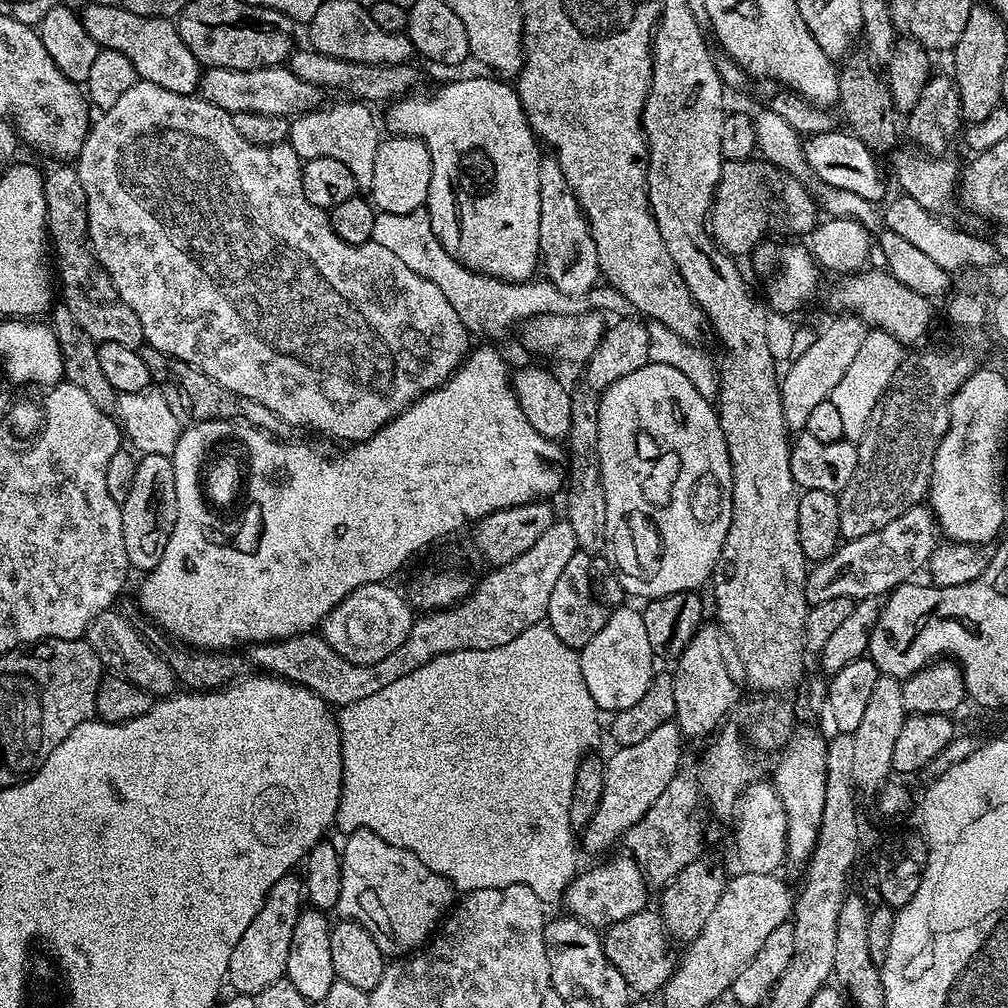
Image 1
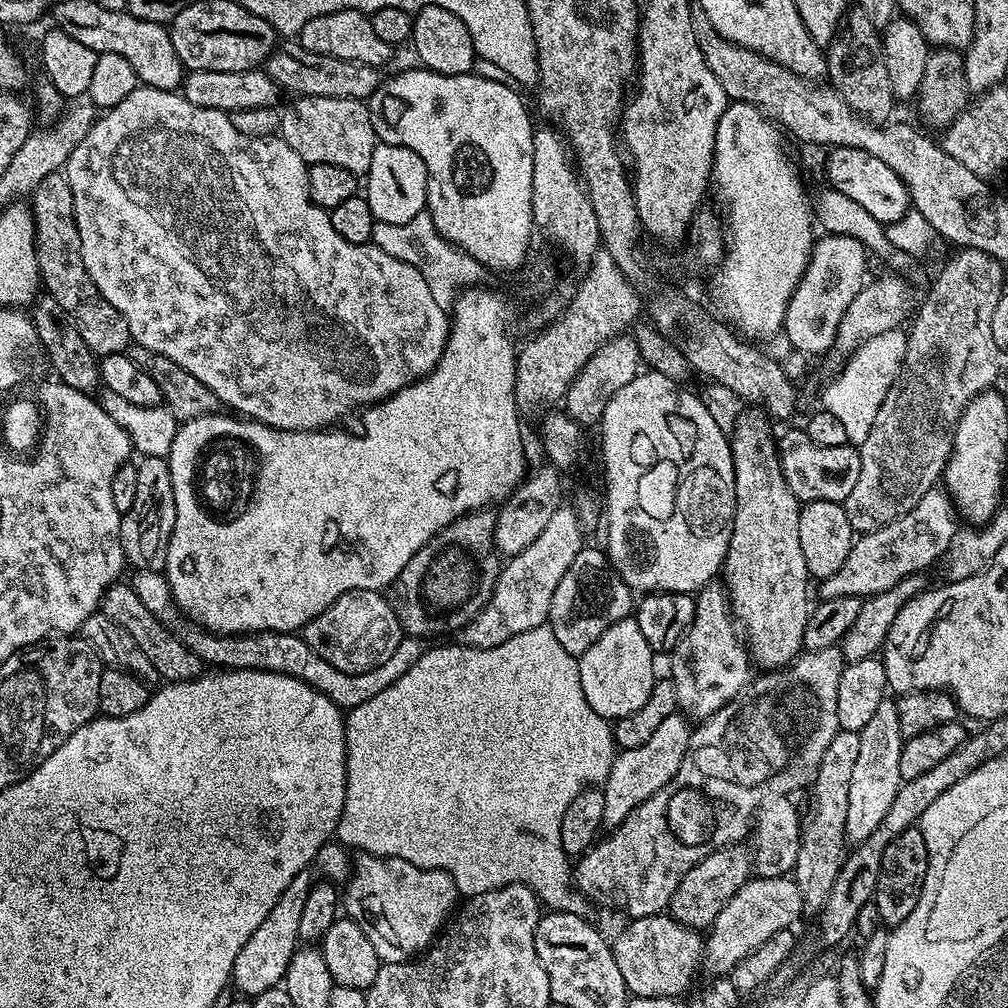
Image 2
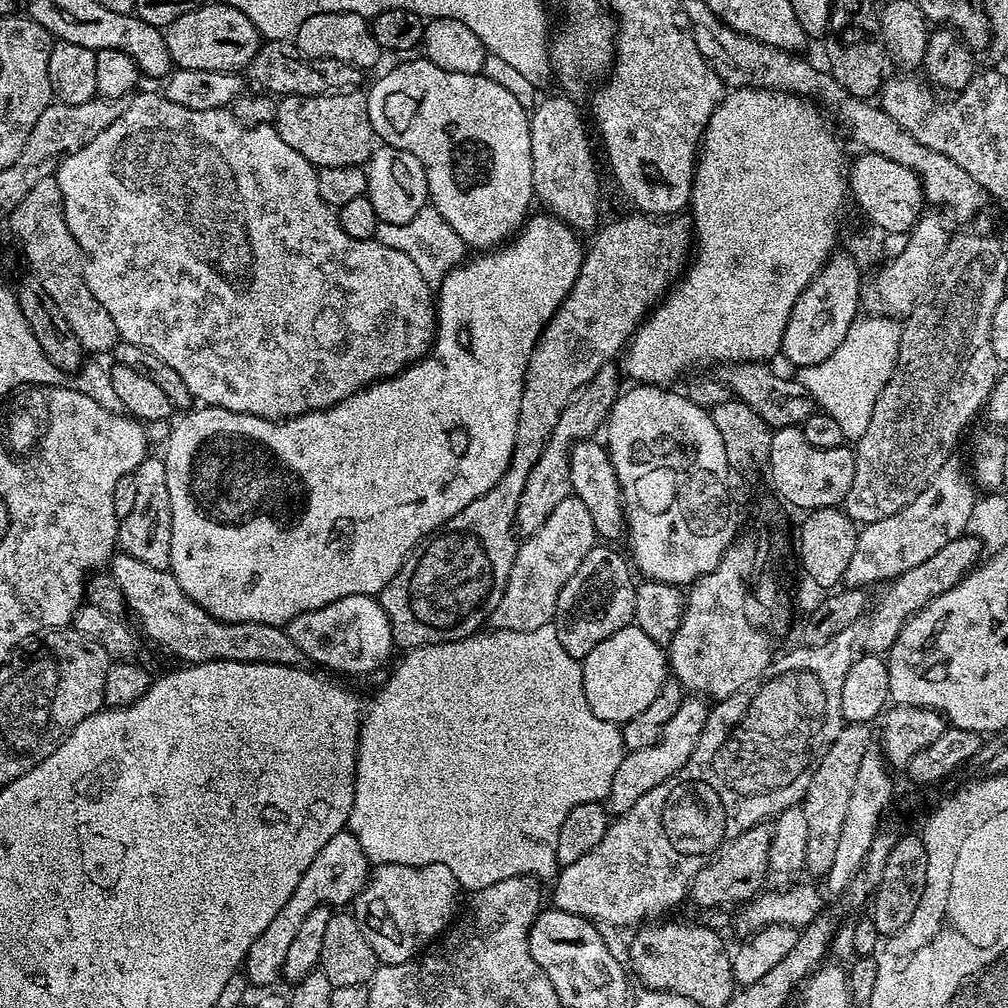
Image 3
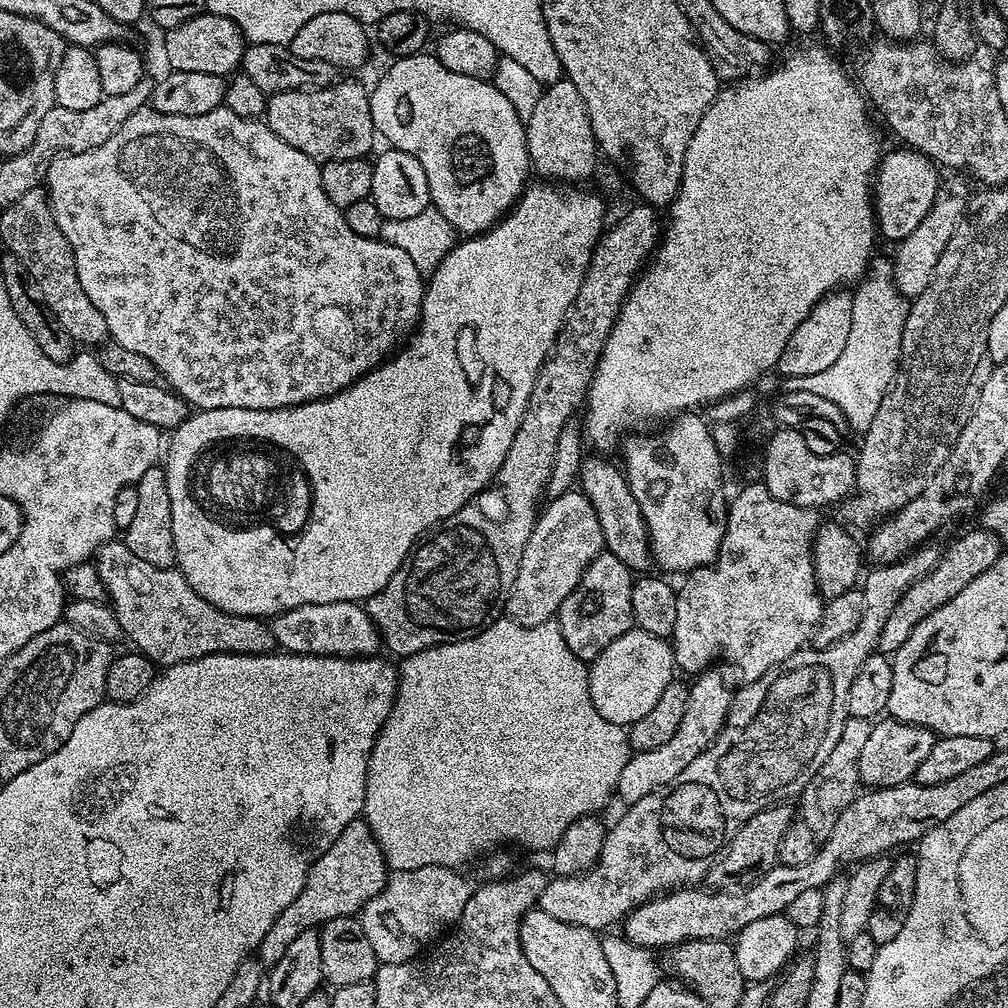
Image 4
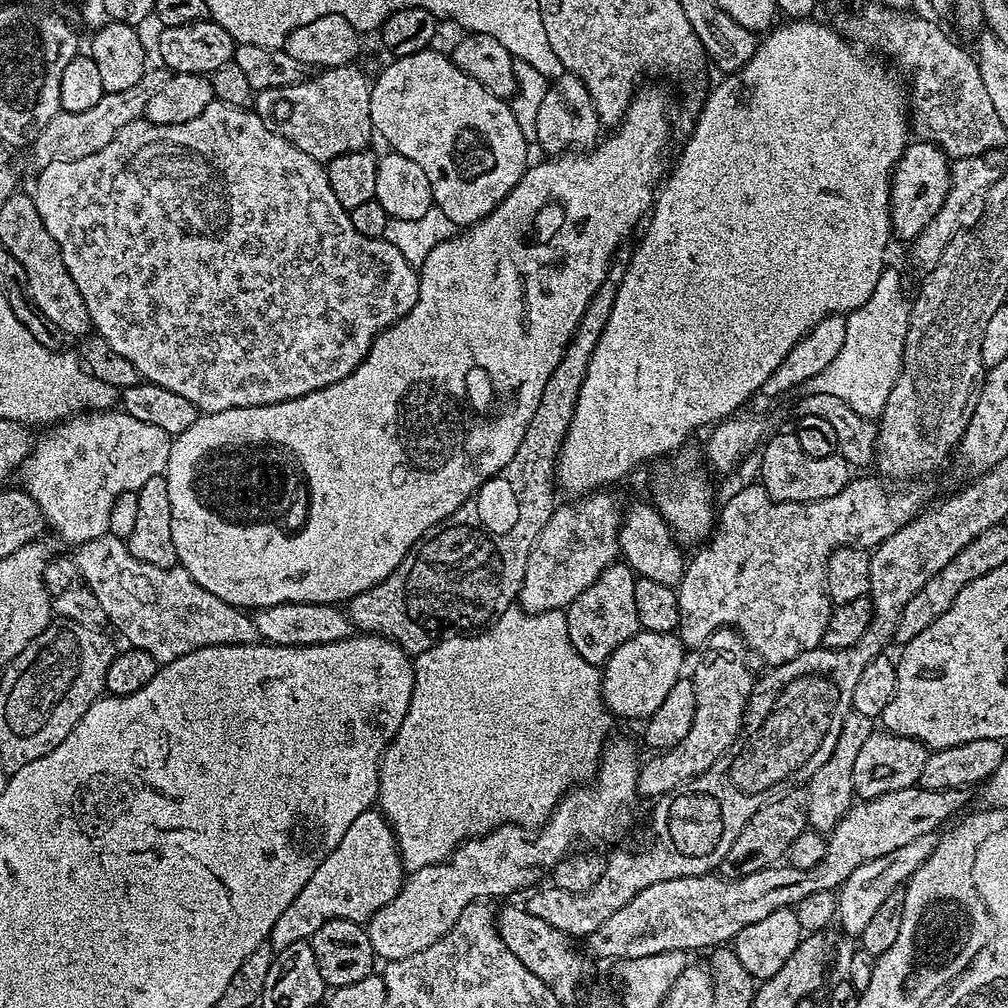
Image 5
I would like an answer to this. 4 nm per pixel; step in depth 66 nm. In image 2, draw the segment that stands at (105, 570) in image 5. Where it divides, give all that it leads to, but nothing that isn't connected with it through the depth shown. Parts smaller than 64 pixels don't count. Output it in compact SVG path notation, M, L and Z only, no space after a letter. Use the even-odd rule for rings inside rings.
M137 571L135 575L136 577L131 577L130 583L135 588L138 597L142 598L143 605L150 610L151 614L156 615L165 627L178 630L183 641L194 654L198 654L198 658L203 660L205 665L215 666L220 670L262 670L293 676L306 682L314 690L326 694L341 710L357 708L362 706L362 702L370 702L370 698L382 694L382 690L398 682L398 678L402 678L402 674L406 674L406 670L410 670L410 666L414 666L414 662L418 662L418 658L426 650L423 639L405 638L401 640L398 650L394 650L394 654L390 654L390 658L382 662L382 666L374 666L374 670L365 672L348 672L342 666L330 666L330 662L326 662L326 658L322 658L313 647L306 643L303 635L296 632L221 634L209 632L206 628L186 622L173 601L168 578L164 572Z

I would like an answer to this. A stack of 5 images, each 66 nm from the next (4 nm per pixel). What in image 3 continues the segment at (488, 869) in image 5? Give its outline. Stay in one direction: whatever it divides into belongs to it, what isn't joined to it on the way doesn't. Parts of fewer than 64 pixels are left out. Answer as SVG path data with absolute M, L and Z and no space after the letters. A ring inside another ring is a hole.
M378 864L371 869L367 886L356 895L354 915L377 961L401 964L417 959L453 923L460 895L459 882L441 864L421 868Z

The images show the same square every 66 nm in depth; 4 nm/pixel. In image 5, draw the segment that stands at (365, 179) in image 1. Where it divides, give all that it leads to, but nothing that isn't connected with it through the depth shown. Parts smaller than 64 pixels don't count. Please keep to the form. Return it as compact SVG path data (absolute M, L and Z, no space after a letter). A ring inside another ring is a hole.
M355 63L343 64L337 68L317 71L313 78L305 78L300 84L282 86L274 90L255 93L254 110L269 130L278 138L286 138L302 154L327 162L338 158L338 154L362 152L374 140L374 129L370 118L370 76Z

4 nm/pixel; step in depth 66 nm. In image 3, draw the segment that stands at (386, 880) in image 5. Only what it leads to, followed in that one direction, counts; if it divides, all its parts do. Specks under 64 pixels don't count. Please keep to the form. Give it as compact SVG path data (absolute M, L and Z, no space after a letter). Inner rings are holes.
M347 830L334 834L334 838L330 838L330 842L322 846L318 858L314 858L314 862L306 866L306 874L302 874L298 886L294 886L294 894L290 894L286 906L282 906L282 910L274 914L274 922L270 922L266 930L262 930L258 938L254 938L254 946L250 946L242 965L242 971L248 977L249 985L256 987L257 984L258 987L264 988L267 984L274 983L276 979L279 981L284 971L286 954L290 950L290 945L294 943L306 914L310 914L310 910L322 904L351 905L356 895L367 886L369 875L370 861L362 846L358 844L358 838L354 838L354 834Z

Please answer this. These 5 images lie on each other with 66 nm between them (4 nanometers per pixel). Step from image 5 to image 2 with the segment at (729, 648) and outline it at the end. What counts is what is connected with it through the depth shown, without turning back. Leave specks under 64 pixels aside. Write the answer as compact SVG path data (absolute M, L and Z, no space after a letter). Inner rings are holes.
M677 714L663 720L658 725L658 730L650 734L650 739L642 742L642 746L617 751L616 761L612 764L606 787L603 789L604 823L609 829L617 828L639 804L662 790L662 786L666 786L666 782L670 782L674 774L678 774L678 766L682 766L691 736L689 721L683 715Z

